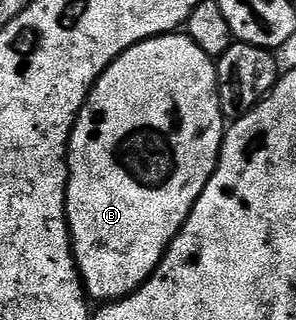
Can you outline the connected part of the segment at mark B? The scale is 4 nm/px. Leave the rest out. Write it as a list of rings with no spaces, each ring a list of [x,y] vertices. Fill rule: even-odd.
[[[184,32],[165,33],[162,37],[152,37],[131,46],[123,55],[113,60],[102,71],[100,79],[93,85],[93,90],[87,95],[83,107],[73,124],[73,133],[69,137],[69,186],[67,186],[67,203],[65,218],[69,221],[69,234],[73,240],[73,257],[77,260],[77,269],[81,272],[81,284],[86,294],[94,302],[112,303],[128,297],[153,272],[169,250],[169,244],[189,218],[189,212],[195,207],[203,187],[211,179],[221,154],[221,142],[225,140],[227,119],[221,114],[219,91],[217,90],[217,67],[214,58],[208,57]]]

